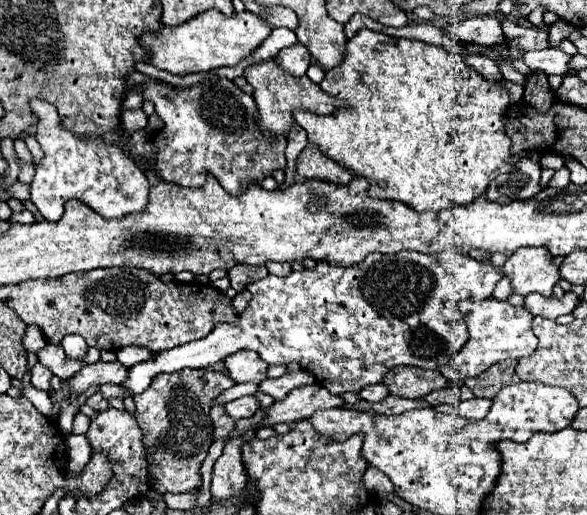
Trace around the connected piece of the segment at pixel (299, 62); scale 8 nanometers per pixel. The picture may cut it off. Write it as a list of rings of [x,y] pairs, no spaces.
[[[296,43],[296,45],[292,45],[292,47],[286,47],[286,49],[282,49],[276,57],[274,57],[274,61],[278,61],[278,65],[284,69],[284,71],[288,71],[288,73],[292,73],[294,77],[302,77],[302,75],[306,75],[306,69],[310,67],[310,53],[308,53],[308,49],[302,45],[302,43]]]

